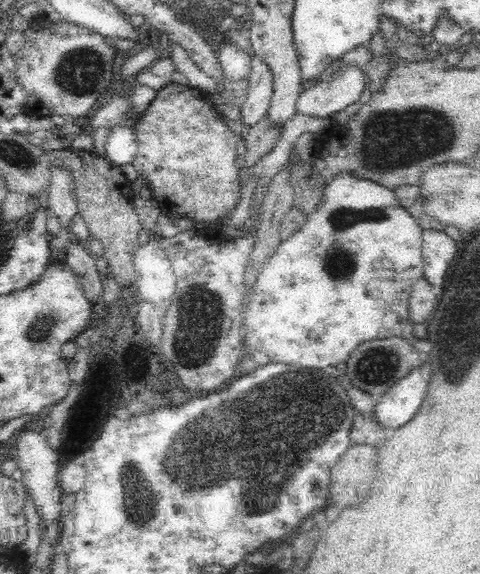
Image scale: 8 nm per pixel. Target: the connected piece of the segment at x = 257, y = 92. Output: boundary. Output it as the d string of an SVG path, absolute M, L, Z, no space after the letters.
M253 59L253 69L248 77L247 99L240 105L240 123L245 130L251 125L255 125L257 121L261 121L268 113L273 95L273 74L262 59Z

